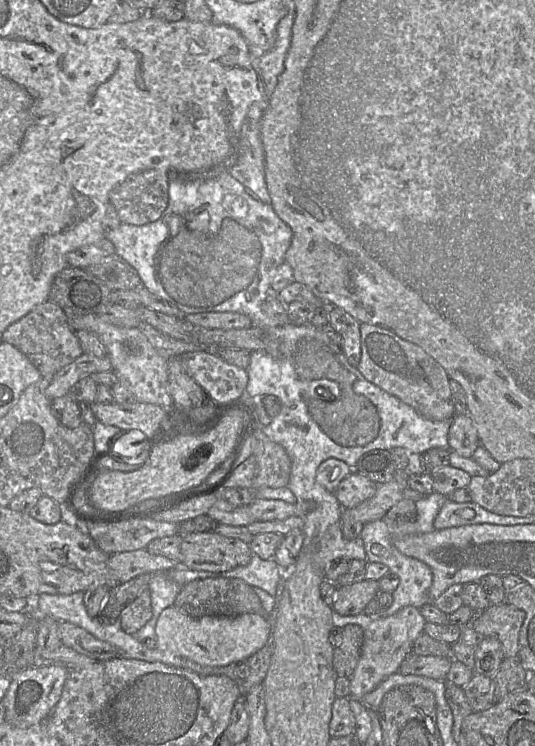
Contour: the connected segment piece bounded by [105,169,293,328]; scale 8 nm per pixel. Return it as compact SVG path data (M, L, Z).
M226 169L222 170L216 177L209 179L185 182L171 177L168 186L168 204L157 220L144 225L122 223L115 229L105 231L105 238L110 240L115 247L115 255L135 269L146 289L166 300L183 315L202 312L237 312L247 315L255 327L271 327L268 326L268 319L263 313L261 305L266 297L271 294L271 282L278 266L285 262L285 254L293 236L291 228L279 218L271 204L253 198L246 188L232 177Z

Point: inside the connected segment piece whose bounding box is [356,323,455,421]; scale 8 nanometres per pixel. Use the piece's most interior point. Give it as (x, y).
(399, 367)

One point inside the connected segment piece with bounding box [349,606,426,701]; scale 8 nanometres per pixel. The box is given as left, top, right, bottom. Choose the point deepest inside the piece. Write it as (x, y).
(387, 641)

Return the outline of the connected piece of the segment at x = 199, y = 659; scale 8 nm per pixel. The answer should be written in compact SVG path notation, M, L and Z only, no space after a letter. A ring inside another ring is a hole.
M175 606L165 608L155 626L157 649L172 652L204 666L240 663L259 651L270 635L266 615L245 613L238 616L191 617Z

